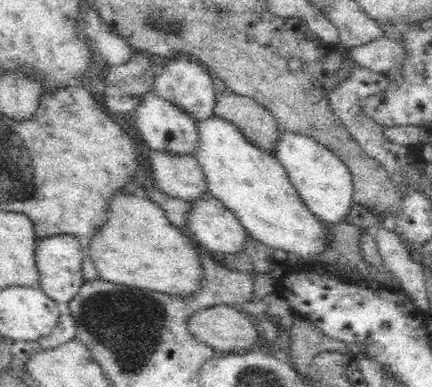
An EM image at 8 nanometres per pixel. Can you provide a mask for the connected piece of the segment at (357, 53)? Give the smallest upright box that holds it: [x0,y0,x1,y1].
[348,37,408,75]

